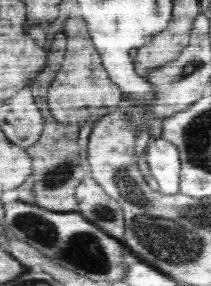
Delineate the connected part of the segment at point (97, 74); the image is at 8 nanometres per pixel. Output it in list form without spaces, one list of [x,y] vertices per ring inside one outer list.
[[[69,17],[63,33],[66,35],[66,54],[56,80],[49,88],[47,104],[54,122],[65,120],[66,125],[81,126],[91,116],[91,108],[107,108],[109,112],[118,110],[123,92],[105,71],[100,52],[93,44],[82,17]]]

